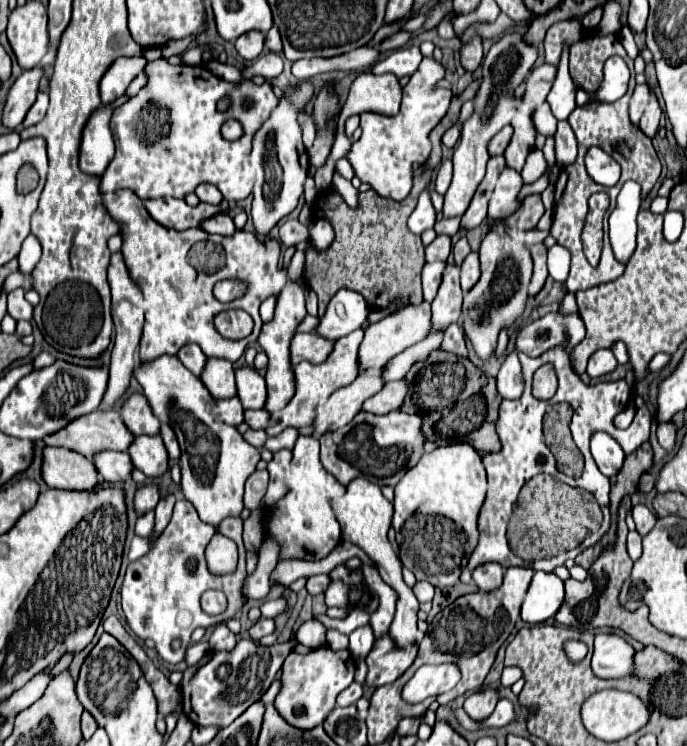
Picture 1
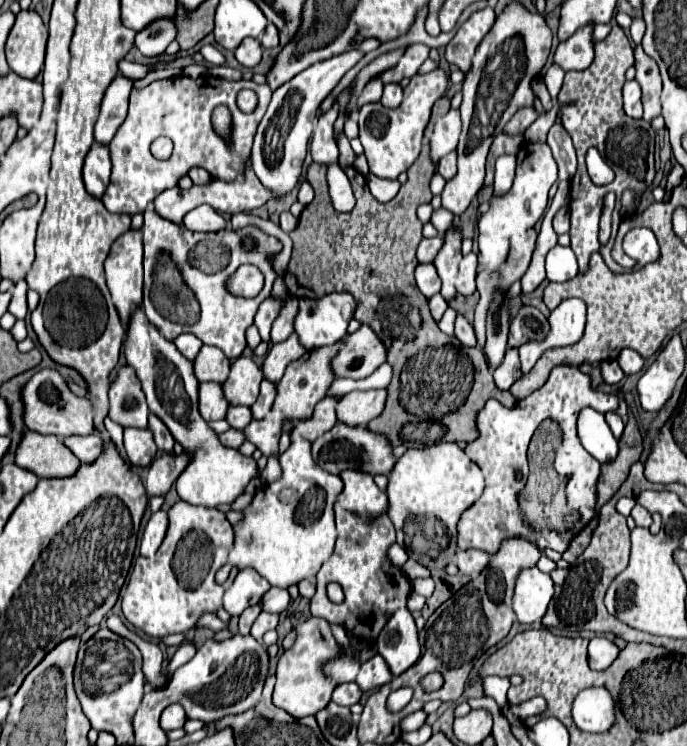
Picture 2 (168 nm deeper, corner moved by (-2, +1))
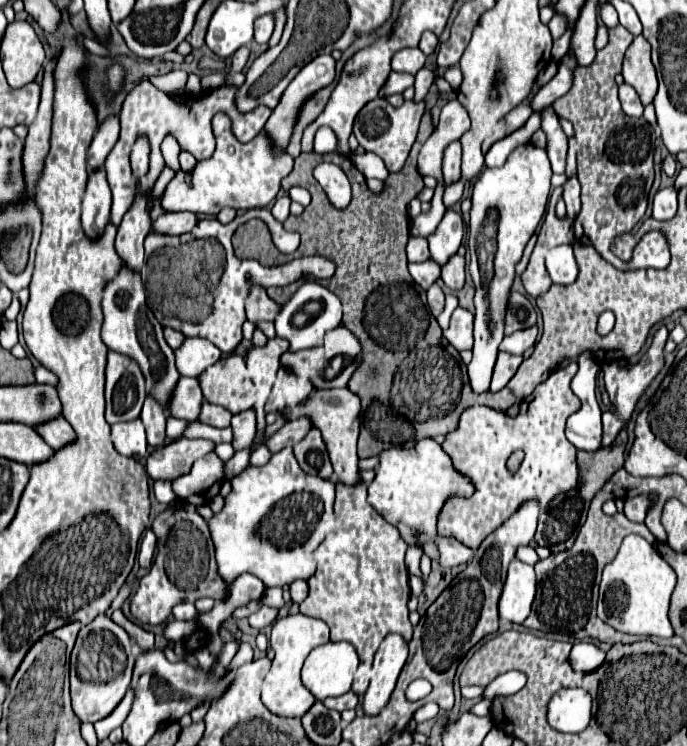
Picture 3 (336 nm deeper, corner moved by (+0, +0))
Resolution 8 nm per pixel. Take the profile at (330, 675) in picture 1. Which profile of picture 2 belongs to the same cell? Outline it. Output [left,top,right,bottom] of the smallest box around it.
[273,619,343,719]

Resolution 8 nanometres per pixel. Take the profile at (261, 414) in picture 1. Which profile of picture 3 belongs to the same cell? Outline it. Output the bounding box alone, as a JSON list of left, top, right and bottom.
[199,402,231,428]

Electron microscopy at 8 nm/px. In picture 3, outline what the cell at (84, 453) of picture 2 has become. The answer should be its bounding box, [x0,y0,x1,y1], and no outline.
[35,418,75,450]

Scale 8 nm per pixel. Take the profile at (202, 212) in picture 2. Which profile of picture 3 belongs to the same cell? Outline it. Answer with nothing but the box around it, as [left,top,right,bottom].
[151,212,197,236]

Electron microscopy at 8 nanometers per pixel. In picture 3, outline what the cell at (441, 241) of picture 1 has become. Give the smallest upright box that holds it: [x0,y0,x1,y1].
[407,236,429,262]

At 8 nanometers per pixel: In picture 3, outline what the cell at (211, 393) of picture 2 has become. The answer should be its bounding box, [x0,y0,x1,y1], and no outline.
[167,376,203,420]

